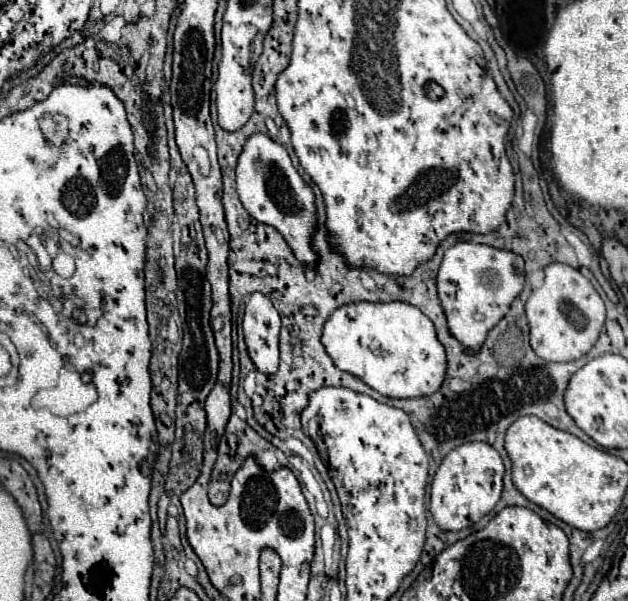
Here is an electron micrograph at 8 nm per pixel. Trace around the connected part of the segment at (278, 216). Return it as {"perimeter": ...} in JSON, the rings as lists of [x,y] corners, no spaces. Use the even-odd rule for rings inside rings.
{"perimeter":[[[254,133],[246,139],[236,166],[236,190],[244,209],[256,221],[278,229],[300,263],[306,263],[306,267],[314,267],[314,263],[318,263],[318,253],[310,247],[310,239],[316,231],[314,193],[292,167],[292,161],[280,143],[262,133]],[[256,159],[260,159],[260,167],[254,167]]]}

